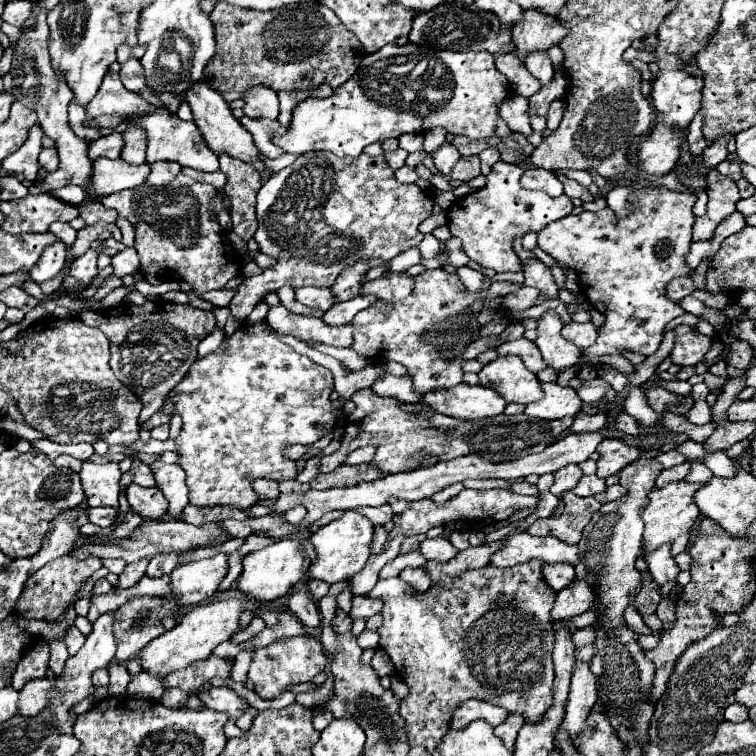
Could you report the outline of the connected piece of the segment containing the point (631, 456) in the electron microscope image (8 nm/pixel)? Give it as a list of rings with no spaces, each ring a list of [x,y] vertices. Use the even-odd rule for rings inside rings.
[[[604,438],[598,446],[600,458],[598,458],[598,470],[596,476],[608,478],[612,474],[618,474],[628,462],[638,460],[646,450],[640,446],[632,446],[624,442],[622,438]]]

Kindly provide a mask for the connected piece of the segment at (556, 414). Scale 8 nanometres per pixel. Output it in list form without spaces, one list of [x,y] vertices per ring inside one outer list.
[[[550,382],[544,386],[546,396],[538,402],[530,402],[526,406],[526,414],[532,418],[542,420],[558,420],[570,414],[580,412],[582,400],[570,386],[560,386],[556,382]]]

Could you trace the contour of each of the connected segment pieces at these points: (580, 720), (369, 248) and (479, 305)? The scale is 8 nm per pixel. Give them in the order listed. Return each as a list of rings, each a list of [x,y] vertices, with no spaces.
[[[576,662],[572,670],[572,686],[568,692],[568,706],[562,726],[568,730],[570,740],[574,740],[580,730],[584,728],[586,716],[590,708],[596,702],[598,688],[596,688],[596,676],[590,670],[588,662]]]
[[[330,152],[300,154],[294,164],[272,174],[258,192],[258,230],[254,240],[262,252],[270,246],[290,246],[276,256],[276,266],[258,276],[244,278],[230,302],[236,318],[246,318],[270,292],[282,286],[332,288],[340,270],[356,258],[372,258],[374,266],[388,264],[400,252],[422,242],[418,226],[432,214],[432,198],[416,184],[400,184],[384,156],[360,154],[358,158],[336,158]]]
[[[442,268],[424,270],[414,276],[414,282],[416,288],[404,300],[392,304],[376,302],[356,314],[356,320],[352,320],[354,342],[350,348],[370,362],[380,358],[404,364],[408,374],[412,374],[418,394],[428,394],[462,382],[464,372],[460,356],[480,330],[476,316],[484,308],[484,302],[516,292],[522,284],[492,282],[488,290],[468,292],[458,276],[446,274]]]

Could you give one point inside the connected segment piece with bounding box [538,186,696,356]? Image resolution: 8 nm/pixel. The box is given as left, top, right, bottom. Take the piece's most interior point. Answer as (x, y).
(623, 264)

